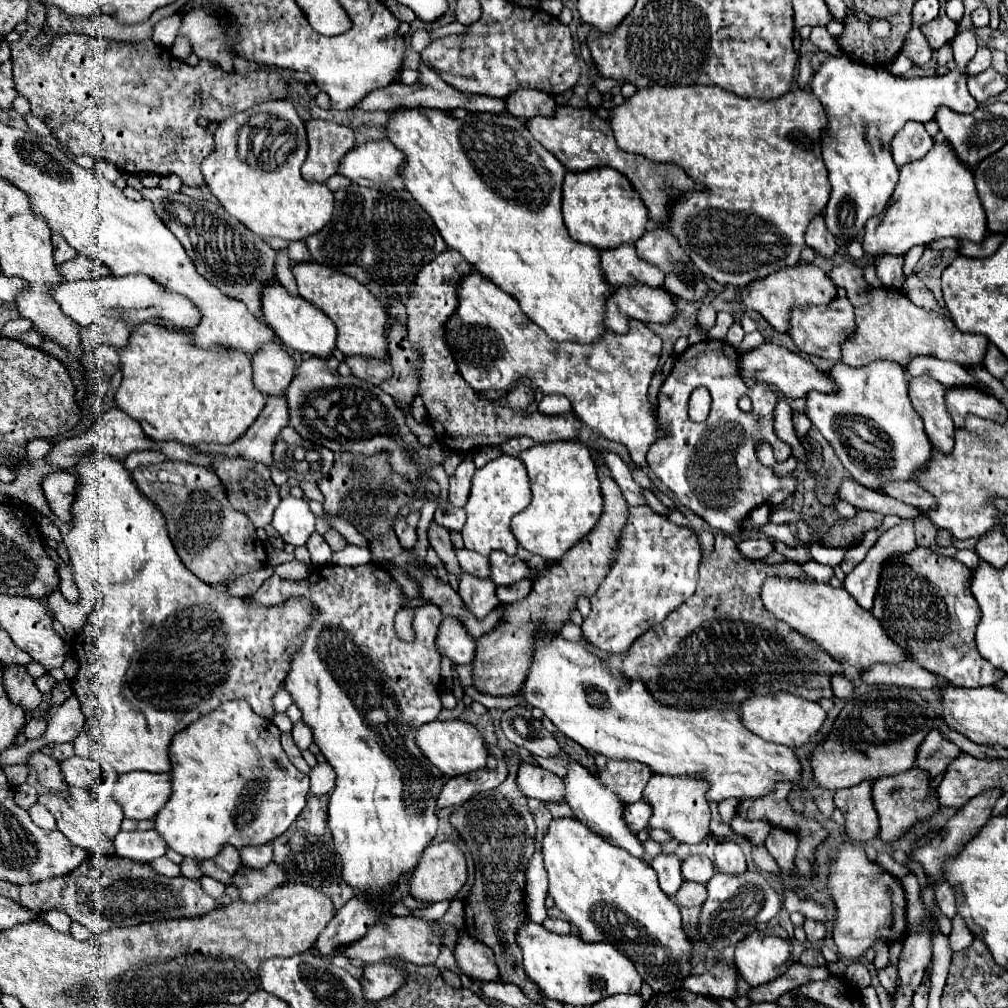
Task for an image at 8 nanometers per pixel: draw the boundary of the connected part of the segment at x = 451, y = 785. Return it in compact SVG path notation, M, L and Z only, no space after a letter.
M500 761L498 771L476 771L470 775L456 775L450 777L444 783L442 793L436 799L436 807L438 809L446 809L446 807L454 807L454 805L462 805L466 803L470 797L482 793L482 791L490 791L494 787L498 787L508 775L506 765Z

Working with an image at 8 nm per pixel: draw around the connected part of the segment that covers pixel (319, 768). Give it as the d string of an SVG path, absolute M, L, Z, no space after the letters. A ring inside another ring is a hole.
M320 763L310 771L310 793L326 795L334 789L334 771L330 771L328 763Z

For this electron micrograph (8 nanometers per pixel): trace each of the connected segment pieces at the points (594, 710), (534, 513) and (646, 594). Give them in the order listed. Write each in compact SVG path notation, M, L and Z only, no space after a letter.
M538 629L532 637L532 665L528 677L522 685L522 695L528 705L538 707L544 715L562 731L566 737L582 745L586 751L600 753L614 761L636 761L652 769L652 773L672 775L672 777L694 777L708 783L706 799L720 803L728 797L760 797L772 789L776 781L790 779L798 781L800 765L790 747L768 743L758 739L752 731L742 727L736 711L720 711L720 709L676 709L670 705L662 705L652 697L646 683L628 679L616 673L608 663L590 653L586 643L582 641L566 641L560 635L548 637L546 631Z
M554 441L522 451L520 459L528 469L532 501L512 517L512 533L526 551L546 561L558 561L594 529L602 515L602 495L592 453L578 441Z
M648 505L628 507L628 521L614 549L614 565L590 597L590 615L582 623L582 639L608 653L628 653L634 641L648 629L640 625L658 625L682 605L698 581L700 545L694 531L670 523Z

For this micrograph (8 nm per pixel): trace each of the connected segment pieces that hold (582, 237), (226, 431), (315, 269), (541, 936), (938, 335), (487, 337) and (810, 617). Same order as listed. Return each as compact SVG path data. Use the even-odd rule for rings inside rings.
M594 167L590 171L568 171L562 193L564 225L572 239L592 245L596 249L620 247L622 243L636 243L646 231L648 209L632 183L612 167Z
M140 323L138 327L132 329L130 333L130 339L128 339L128 345L122 347L118 351L118 357L120 357L120 371L122 371L122 383L116 391L116 405L126 411L130 417L134 417L140 425L142 425L142 431L156 439L156 441L162 441L162 439L172 439L172 441L180 441L184 445L198 445L198 443L220 443L220 445L230 445L234 443L240 435L246 433L246 429L256 421L256 417L260 415L266 399L262 399L262 395L258 395L258 391L254 391L254 385L252 385L252 367L250 367L250 359L246 359L246 355L214 355L212 351L202 351L198 347L190 347L190 341L186 339L186 335L180 335L180 333L174 333L174 331L166 331L166 329L160 329L158 325L150 325L150 323Z
M298 263L292 269L298 293L302 293L304 299L312 301L316 307L320 307L336 325L336 347L344 355L366 355L366 357L384 357L386 341L384 341L384 325L386 325L386 313L378 299L362 287L356 279L350 279L350 275L344 275L340 271L330 271L328 267L322 267L318 263Z
M524 921L516 931L516 943L522 951L522 967L526 975L538 985L538 989L554 1001L572 1007L586 1007L616 993L638 993L648 1001L654 991L648 983L642 983L634 963L616 951L610 943L586 943L576 933L556 935L542 925Z
M844 261L832 267L830 281L836 287L846 289L846 297L852 303L856 315L854 329L848 335L850 339L844 339L840 343L842 361L850 367L862 367L864 363L870 363L874 359L890 359L900 365L906 365L906 361L914 355L930 355L960 365L982 363L982 351L986 351L988 343L984 335L958 331L950 319L942 319L940 315L930 315L928 311L922 311L900 291L886 287L876 289L868 285L862 277L862 269L856 263Z
M468 273L458 283L458 307L454 315L446 321L444 337L450 353L454 355L454 361L458 365L458 371L462 379L474 389L474 391L486 391L500 385L500 389L506 389L508 383L528 379L532 387L536 387L542 395L564 395L570 399L572 409L576 417L590 427L594 433L604 435L606 439L614 439L624 443L630 449L630 455L636 465L646 465L646 451L658 437L658 425L656 425L656 413L650 409L648 403L648 387L652 373L658 365L662 341L658 335L654 335L642 321L630 319L628 333L618 335L612 331L606 331L600 339L594 343L558 343L550 339L536 323L532 323L520 309L520 303L498 289L494 283L486 281L480 273Z
M772 575L762 585L764 607L786 625L794 627L798 633L816 641L826 653L830 653L838 663L848 663L858 669L868 669L874 663L900 663L908 655L896 643L886 639L886 631L878 619L854 603L846 589L836 589L830 583L806 581L798 577Z

